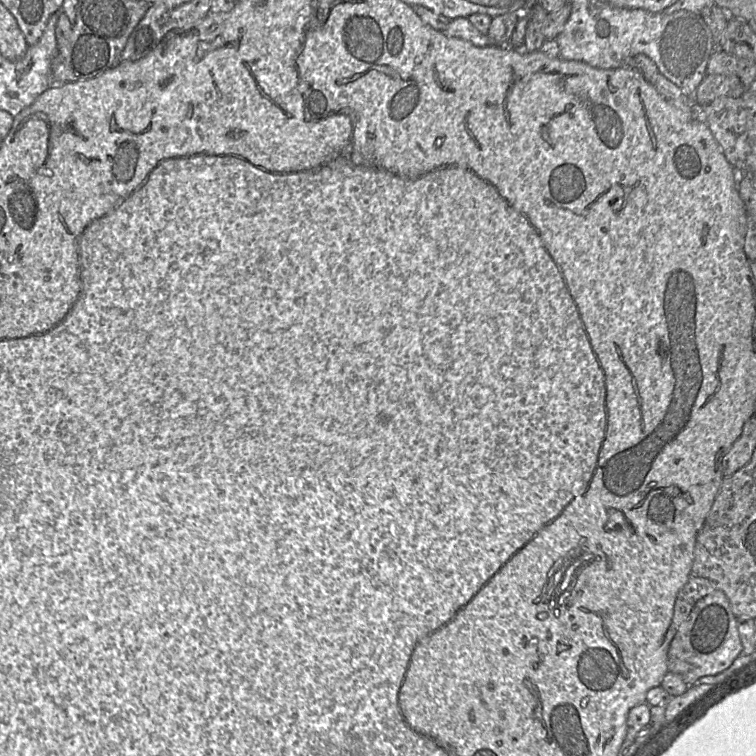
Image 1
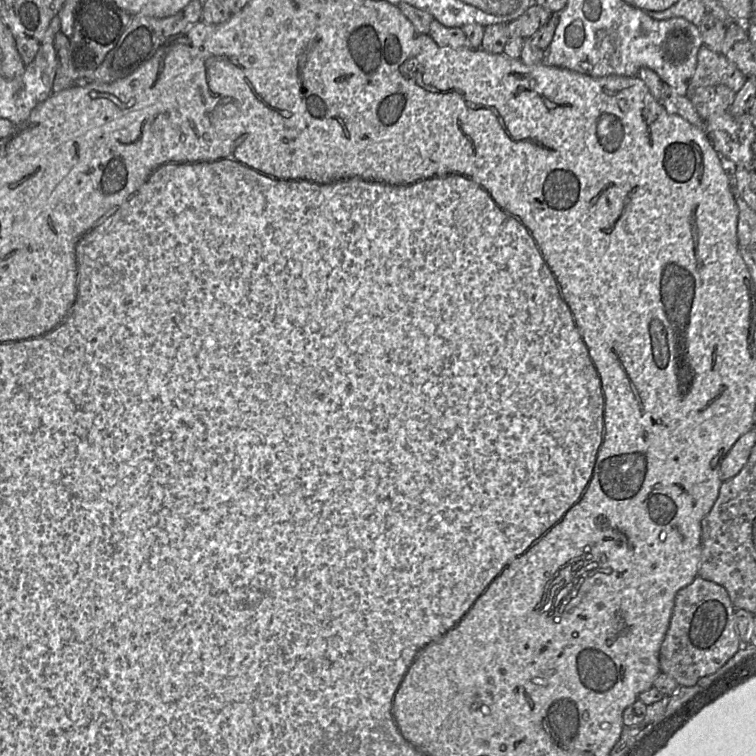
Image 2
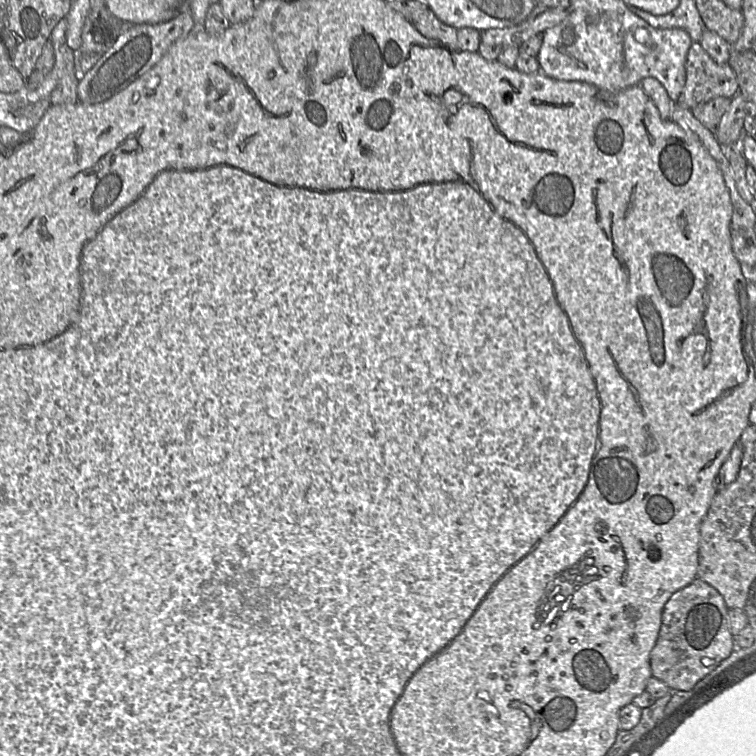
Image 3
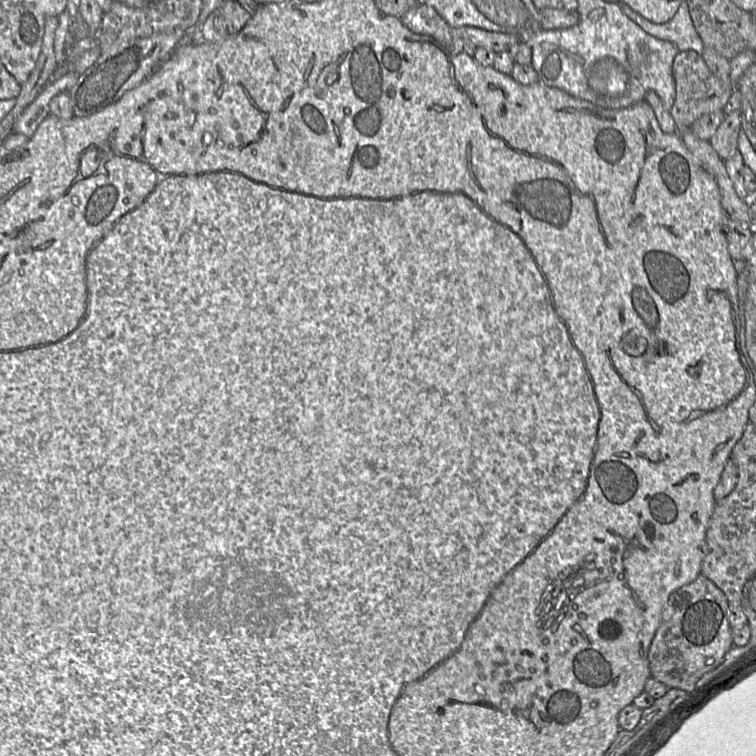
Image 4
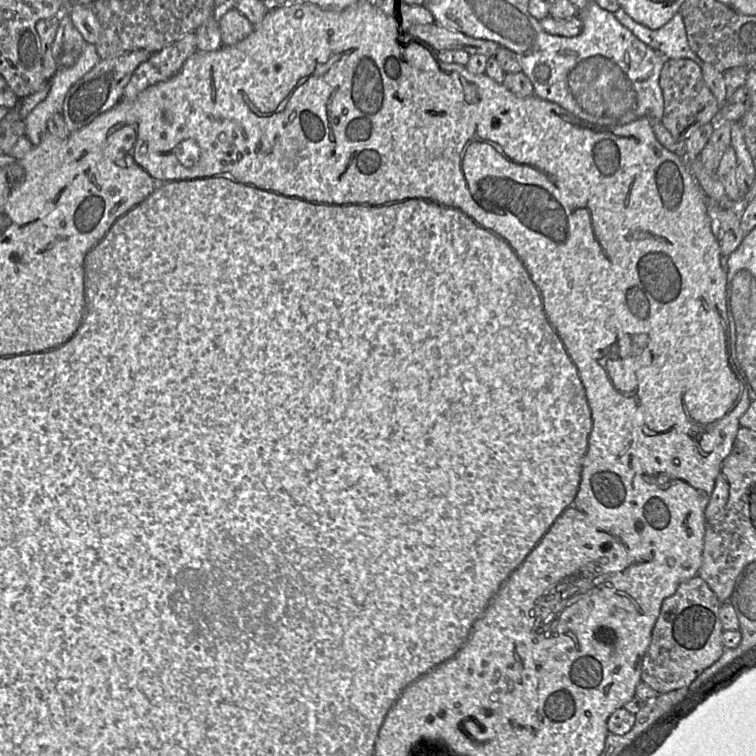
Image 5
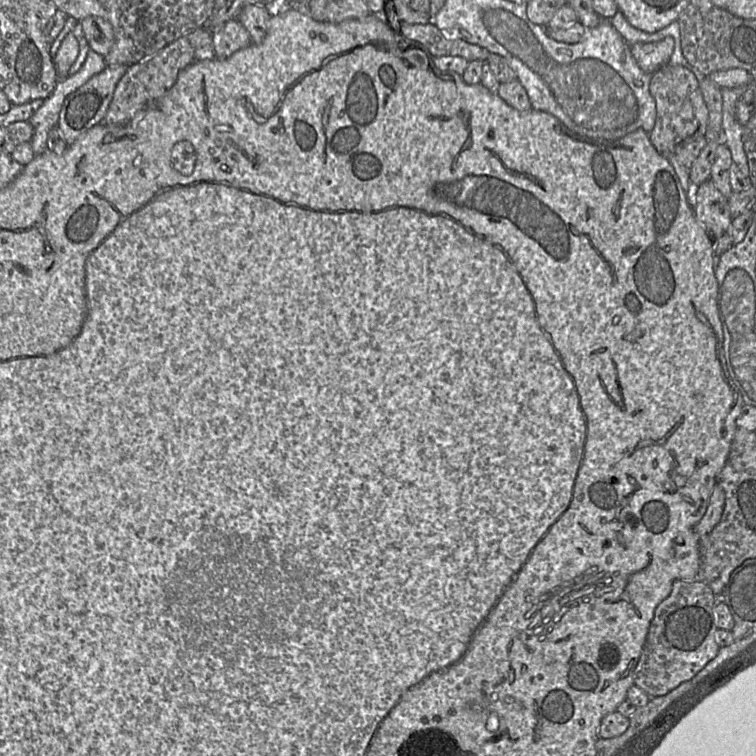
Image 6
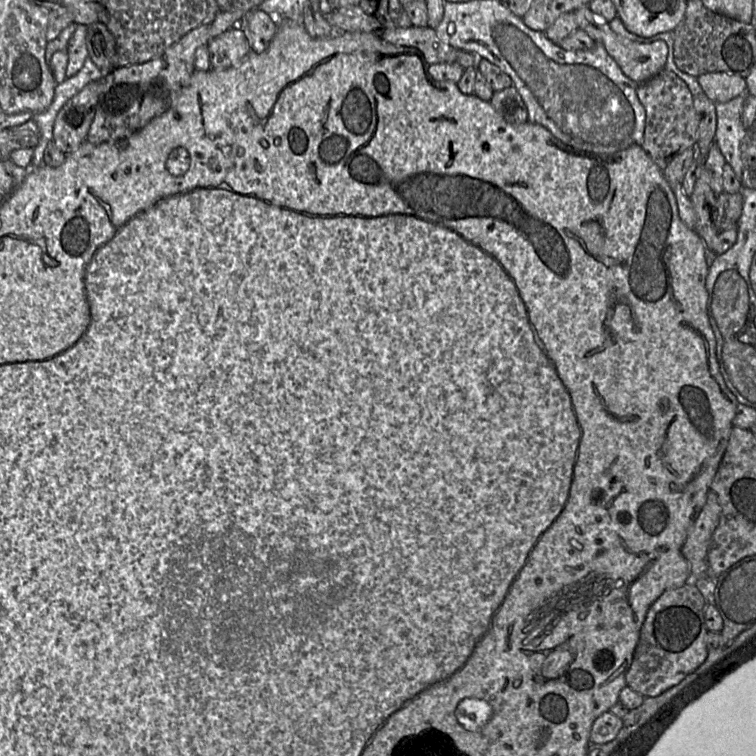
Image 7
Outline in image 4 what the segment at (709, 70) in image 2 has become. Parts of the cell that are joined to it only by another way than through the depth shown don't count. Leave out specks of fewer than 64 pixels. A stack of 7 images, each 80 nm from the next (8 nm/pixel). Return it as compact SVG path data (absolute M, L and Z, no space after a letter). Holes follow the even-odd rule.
M694 50L679 52L674 58L672 72L676 96L670 114L676 125L676 133L691 129L694 121L704 114L723 110L735 88L731 81L722 81L713 75L702 55Z

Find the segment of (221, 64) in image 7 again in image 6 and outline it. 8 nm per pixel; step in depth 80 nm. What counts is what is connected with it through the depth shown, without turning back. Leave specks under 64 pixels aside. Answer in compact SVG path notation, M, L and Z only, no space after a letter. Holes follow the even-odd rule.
M239 19L224 23L213 32L215 58L225 59L251 44L251 37Z

